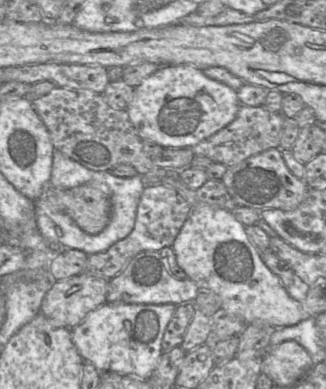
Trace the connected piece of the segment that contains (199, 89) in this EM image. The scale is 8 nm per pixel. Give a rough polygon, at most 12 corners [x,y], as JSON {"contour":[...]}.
{"contour":[[166,65],[126,111],[143,140],[192,148],[230,124],[237,92]]}

